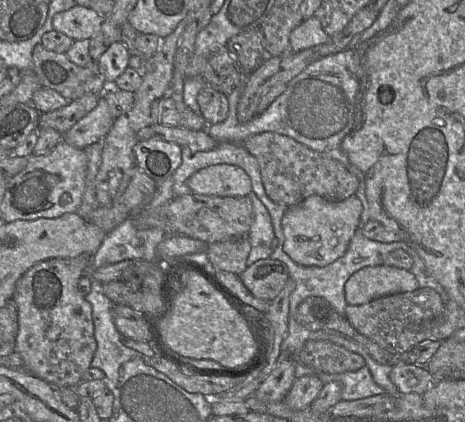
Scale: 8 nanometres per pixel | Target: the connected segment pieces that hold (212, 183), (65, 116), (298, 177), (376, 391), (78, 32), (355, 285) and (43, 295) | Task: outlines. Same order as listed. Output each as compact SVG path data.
M216 164L192 174L186 185L195 194L219 197L242 197L252 191L246 172L232 164Z
M86 93L57 110L40 114L38 129L52 128L65 134L97 106L101 95L100 93Z
M262 132L249 136L243 145L258 162L266 194L278 204L290 207L311 195L341 201L354 195L359 186L358 178L340 161L314 151L291 137Z
M367 365L357 371L328 375L317 373L324 384L339 381L342 384L341 400L354 401L384 394L384 390L376 384Z
M77 4L55 14L52 26L54 30L76 41L91 39L99 31L103 21L92 8Z
M384 264L367 266L353 273L345 283L348 305L362 305L392 294L411 292L419 287L415 275L403 268Z
M90 255L53 258L28 269L17 281L13 302L18 314L14 352L23 359L23 368L54 387L76 388L91 367L97 349L92 309L80 294L78 281L90 269Z

